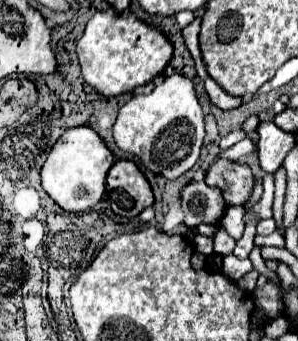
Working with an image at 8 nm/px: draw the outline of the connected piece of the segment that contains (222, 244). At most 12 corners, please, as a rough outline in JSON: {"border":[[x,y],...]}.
{"border":[[220,227],[214,235],[214,251],[230,255],[236,241]]}

